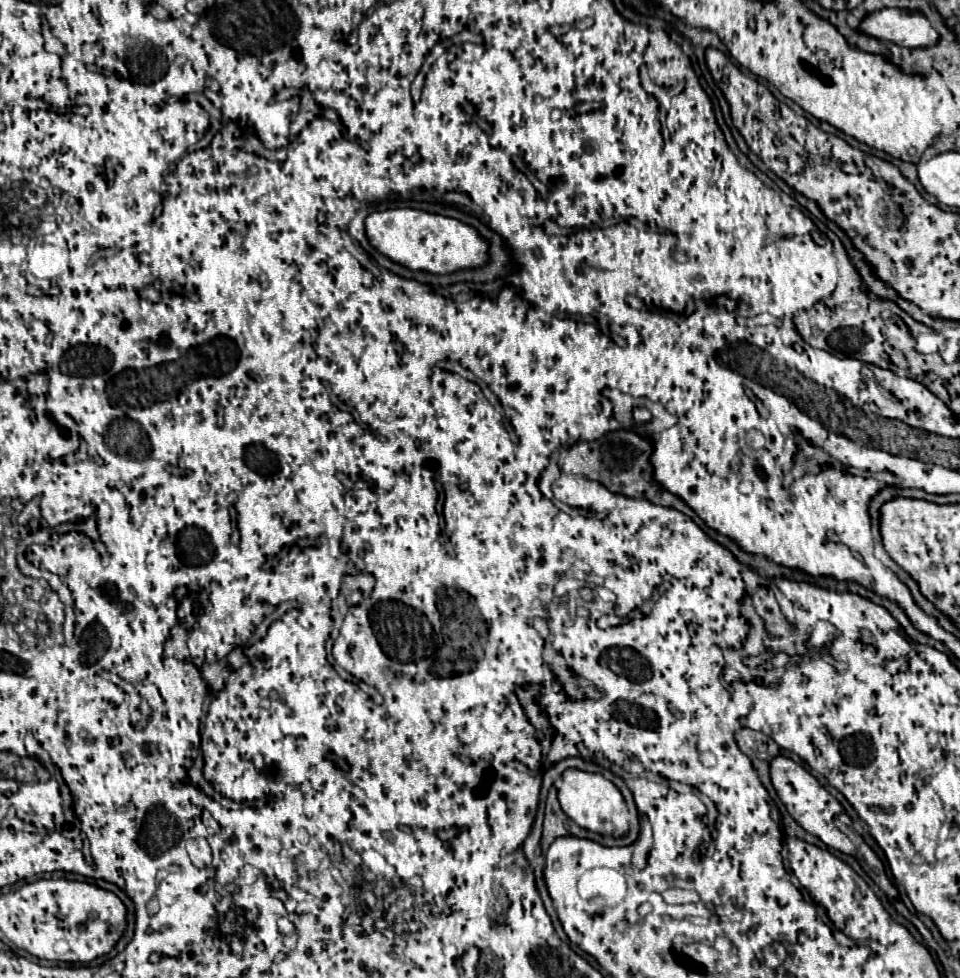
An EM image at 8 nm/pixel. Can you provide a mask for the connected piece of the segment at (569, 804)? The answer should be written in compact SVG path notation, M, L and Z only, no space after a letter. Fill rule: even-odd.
M567 768L561 776L559 786L559 804L563 812L581 828L587 828L591 832L603 834L603 836L623 836L627 832L627 806L613 782L609 782L605 776L597 772L583 772L577 768Z

